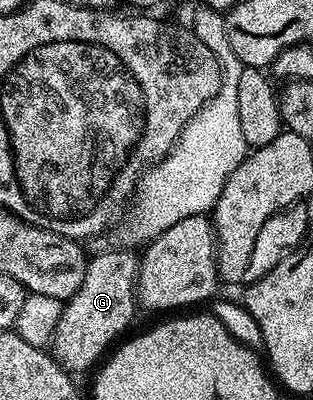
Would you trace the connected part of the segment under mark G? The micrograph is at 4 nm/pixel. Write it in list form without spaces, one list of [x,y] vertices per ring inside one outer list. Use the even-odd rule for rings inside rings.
[[[104,250],[89,257],[82,288],[63,303],[64,311],[50,343],[52,357],[65,370],[77,372],[95,367],[109,353],[111,342],[131,324],[138,311],[136,277],[139,271],[139,257],[128,250]]]

